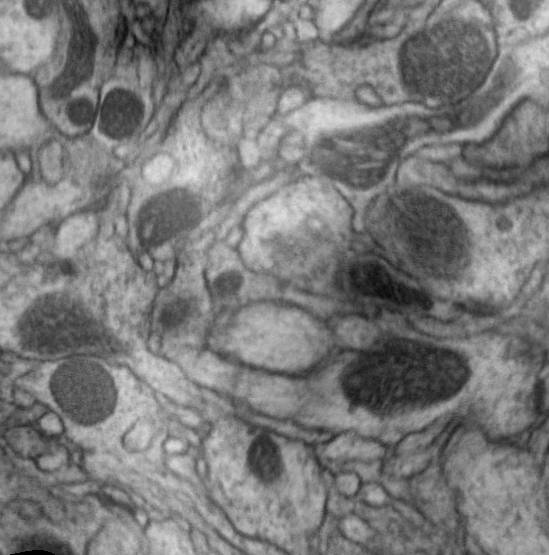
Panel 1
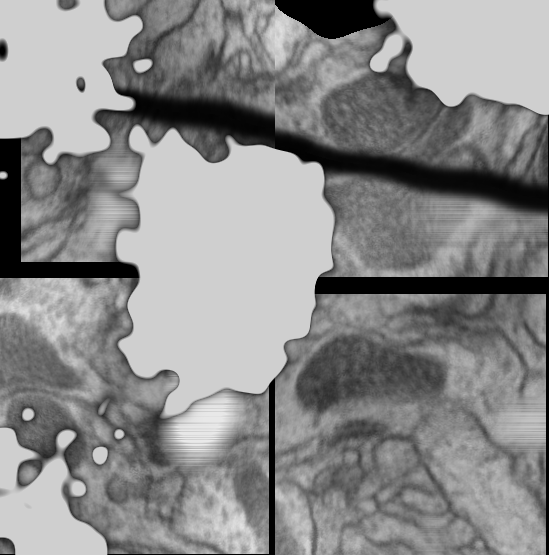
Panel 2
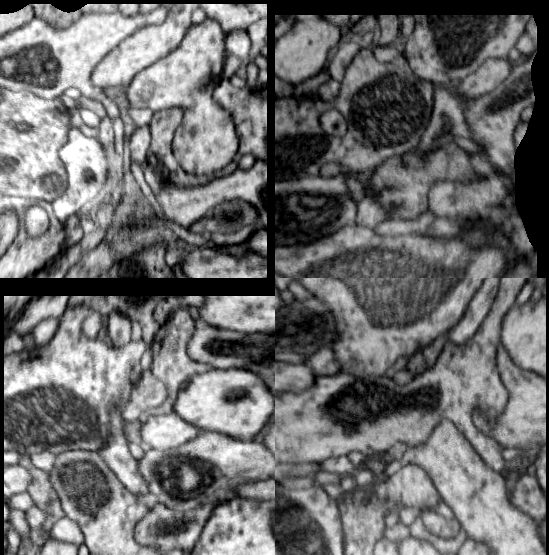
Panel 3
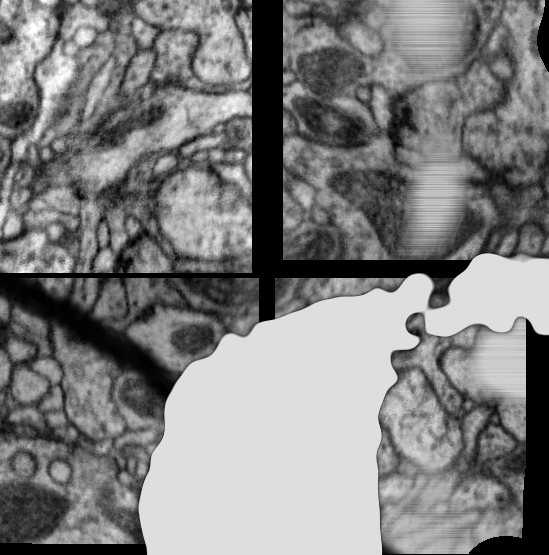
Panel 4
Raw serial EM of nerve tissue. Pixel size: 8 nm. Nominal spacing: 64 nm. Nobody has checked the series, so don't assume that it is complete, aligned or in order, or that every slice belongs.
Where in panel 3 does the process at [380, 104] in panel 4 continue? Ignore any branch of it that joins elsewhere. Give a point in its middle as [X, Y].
[356, 191]

